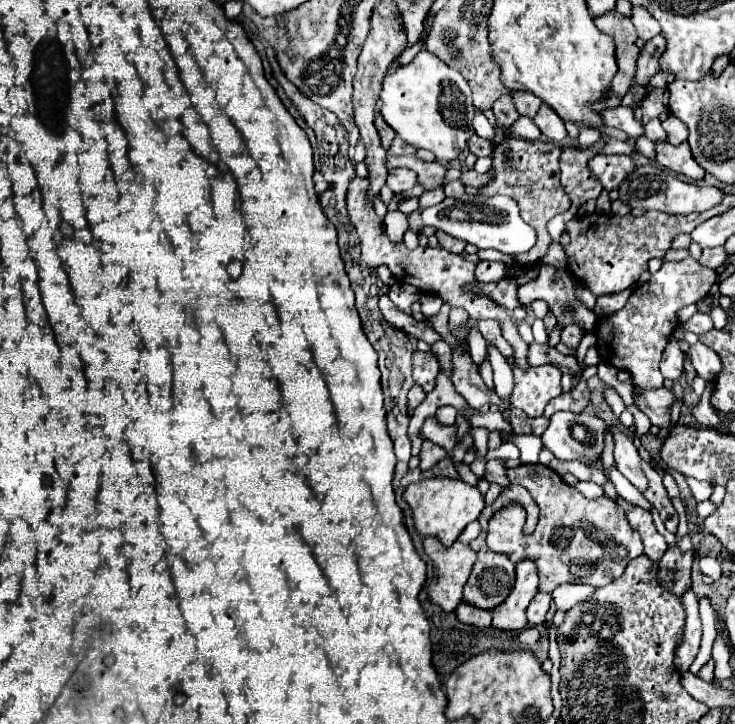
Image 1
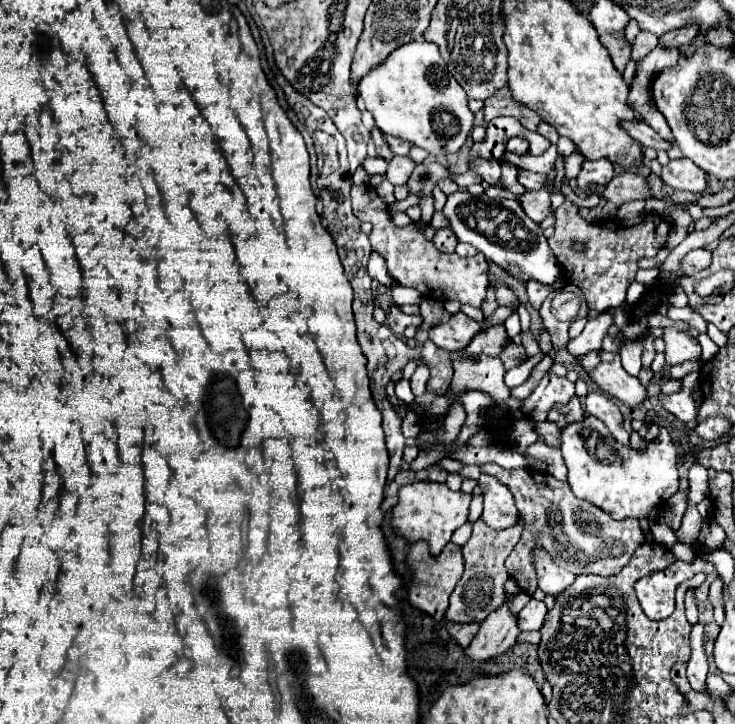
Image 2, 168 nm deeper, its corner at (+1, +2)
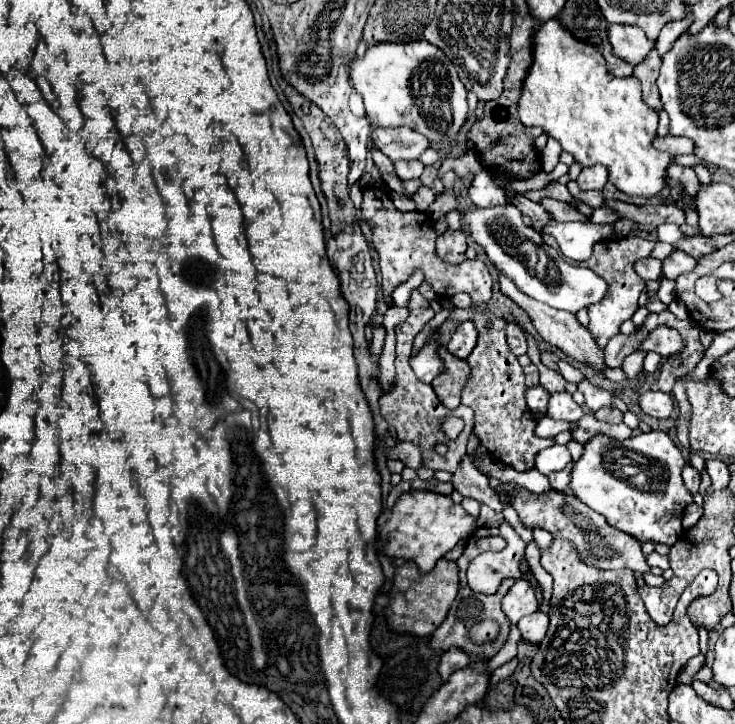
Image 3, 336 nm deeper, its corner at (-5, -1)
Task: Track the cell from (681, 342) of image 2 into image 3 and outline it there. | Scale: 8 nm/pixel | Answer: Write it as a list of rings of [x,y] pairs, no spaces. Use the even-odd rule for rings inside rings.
[[[657,327],[655,331],[649,333],[649,337],[641,345],[641,349],[655,351],[667,359],[675,353],[681,353],[685,349],[685,343],[683,343],[683,337],[679,335],[679,331],[675,331],[671,327]]]

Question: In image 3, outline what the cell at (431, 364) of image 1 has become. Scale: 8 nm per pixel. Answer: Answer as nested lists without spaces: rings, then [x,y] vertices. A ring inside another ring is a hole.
[[[439,347],[439,357],[443,361],[443,371],[433,379],[431,387],[445,407],[455,409],[459,405],[459,391],[467,381],[467,361],[451,355],[445,347]]]

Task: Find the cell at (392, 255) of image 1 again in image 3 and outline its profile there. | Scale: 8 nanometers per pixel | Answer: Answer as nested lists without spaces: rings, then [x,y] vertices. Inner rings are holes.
[[[367,187],[363,189],[363,203],[361,203],[361,217],[373,229],[373,245],[379,253],[381,277],[383,277],[383,295],[387,305],[391,305],[391,291],[407,281],[417,269],[423,271],[425,281],[431,289],[441,297],[453,297],[457,293],[469,293],[473,303],[487,303],[493,295],[493,281],[487,271],[487,265],[481,259],[463,261],[459,265],[445,263],[435,253],[435,231],[427,213],[401,213],[395,209],[393,201],[383,189]]]

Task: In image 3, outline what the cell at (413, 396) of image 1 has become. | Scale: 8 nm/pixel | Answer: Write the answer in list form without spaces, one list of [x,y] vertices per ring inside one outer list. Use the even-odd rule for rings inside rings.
[[[435,337],[411,359],[411,367],[413,367],[415,375],[417,375],[417,379],[423,381],[423,383],[431,383],[439,375],[441,359],[437,355]]]

